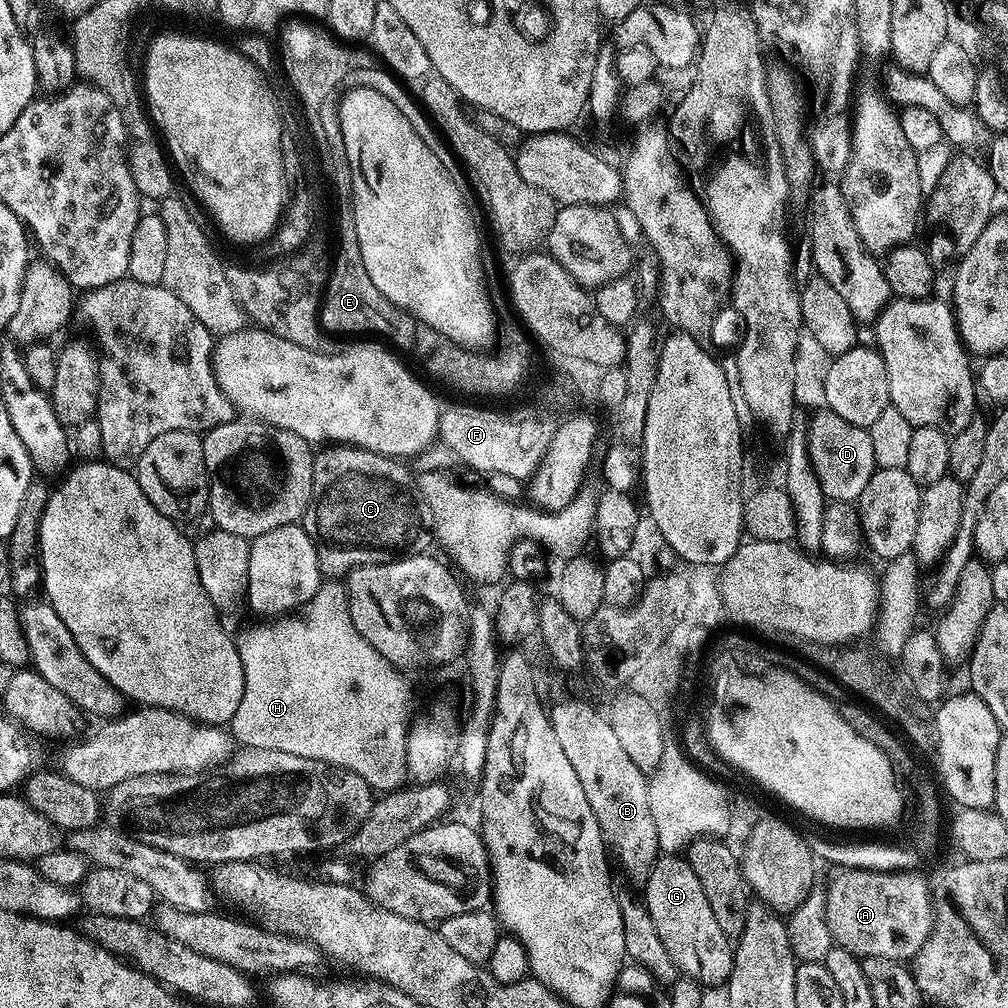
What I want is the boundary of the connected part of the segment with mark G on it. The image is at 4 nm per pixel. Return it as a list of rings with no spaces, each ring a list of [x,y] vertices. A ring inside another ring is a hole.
[[[664,854],[650,870],[648,879],[643,881],[644,896],[642,903],[654,918],[658,938],[672,955],[672,963],[683,975],[693,976],[705,986],[720,986],[732,974],[734,955],[730,937],[718,926],[710,902],[702,891],[698,874],[688,865],[687,859],[680,854]]]

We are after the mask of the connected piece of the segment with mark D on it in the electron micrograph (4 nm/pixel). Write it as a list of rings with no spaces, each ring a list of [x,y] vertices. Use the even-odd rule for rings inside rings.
[[[831,410],[821,411],[816,419],[814,434],[810,436],[809,455],[824,495],[829,501],[859,501],[878,471],[869,429],[854,426],[846,422],[846,418],[838,418],[838,414]]]

